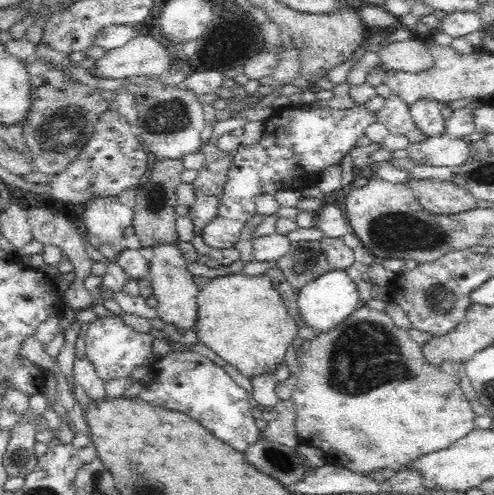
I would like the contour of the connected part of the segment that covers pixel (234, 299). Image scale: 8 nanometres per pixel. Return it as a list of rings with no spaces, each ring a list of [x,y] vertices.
[[[230,274],[207,280],[199,289],[197,296],[198,316],[194,330],[199,342],[211,348],[220,358],[236,368],[252,380],[255,376],[266,371],[275,372],[277,366],[284,362],[286,348],[290,343],[297,343],[299,325],[290,316],[286,305],[282,302],[275,285],[265,274],[246,276],[246,274]]]

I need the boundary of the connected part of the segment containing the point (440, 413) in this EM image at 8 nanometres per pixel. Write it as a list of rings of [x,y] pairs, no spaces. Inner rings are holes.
[[[362,303],[338,326],[318,333],[314,339],[311,339],[308,350],[299,350],[297,361],[299,362],[299,371],[291,393],[291,399],[294,401],[294,407],[296,407],[295,429],[297,437],[300,438],[301,443],[323,450],[332,464],[347,468],[360,476],[368,477],[369,473],[378,470],[378,468],[401,470],[412,460],[418,460],[420,456],[426,456],[431,452],[438,452],[452,446],[457,440],[464,438],[469,432],[477,428],[474,425],[474,418],[477,414],[473,412],[473,408],[465,398],[459,383],[447,372],[444,372],[441,367],[428,363],[423,358],[422,344],[412,339],[408,330],[396,326],[396,323],[384,310],[378,311]]]

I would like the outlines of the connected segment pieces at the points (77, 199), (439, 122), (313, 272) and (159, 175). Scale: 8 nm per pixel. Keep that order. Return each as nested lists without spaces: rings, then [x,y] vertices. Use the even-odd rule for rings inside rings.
[[[110,107],[94,123],[94,134],[80,150],[78,158],[68,164],[60,174],[51,177],[52,197],[62,203],[72,204],[86,203],[88,198],[114,197],[122,191],[136,188],[146,174],[147,166],[148,152],[139,140],[137,127]]]
[[[420,99],[411,104],[412,119],[427,138],[446,135],[446,120],[440,110],[442,104],[436,100]]]
[[[319,240],[292,242],[290,250],[277,261],[277,267],[284,272],[288,283],[298,290],[314,278],[331,272]]]
[[[160,160],[150,172],[150,179],[146,184],[140,186],[136,194],[136,203],[133,208],[133,220],[135,235],[141,246],[151,247],[156,243],[177,244],[178,233],[176,233],[176,219],[181,213],[178,209],[176,188],[182,184],[181,174],[185,170],[184,160]]]

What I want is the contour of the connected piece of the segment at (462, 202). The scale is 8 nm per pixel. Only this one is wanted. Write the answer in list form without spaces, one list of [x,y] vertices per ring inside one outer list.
[[[409,176],[406,185],[413,191],[421,208],[434,214],[455,215],[477,208],[477,199],[452,182],[418,180]]]

